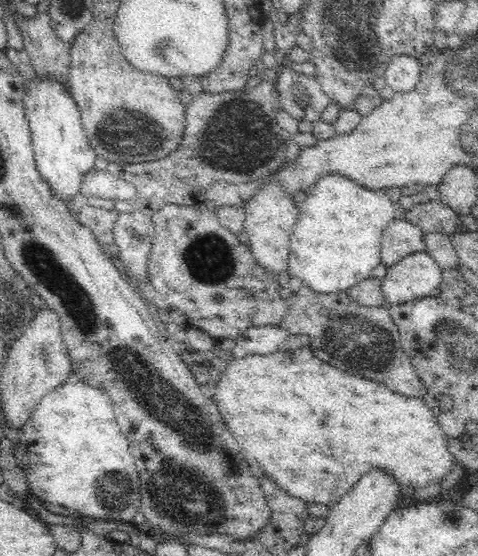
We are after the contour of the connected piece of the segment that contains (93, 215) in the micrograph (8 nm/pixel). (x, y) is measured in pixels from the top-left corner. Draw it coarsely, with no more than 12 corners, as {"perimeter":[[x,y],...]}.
{"perimeter":[[83,205],[75,217],[99,245],[113,245],[115,209]]}

